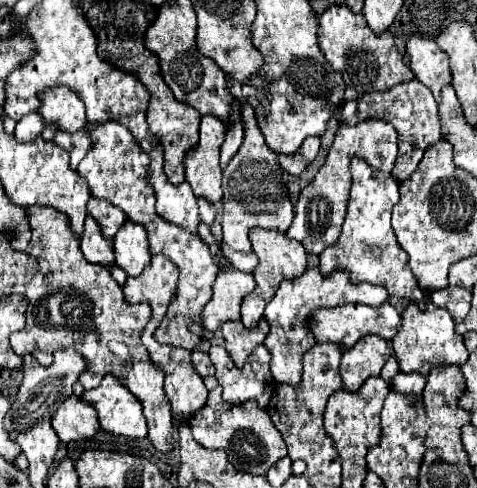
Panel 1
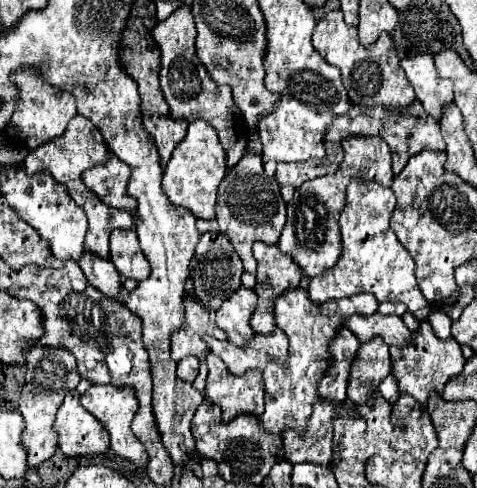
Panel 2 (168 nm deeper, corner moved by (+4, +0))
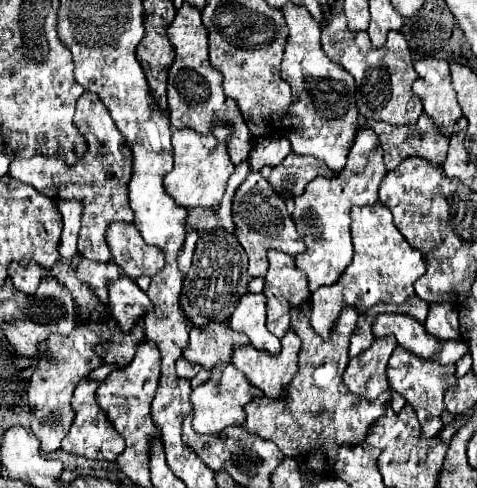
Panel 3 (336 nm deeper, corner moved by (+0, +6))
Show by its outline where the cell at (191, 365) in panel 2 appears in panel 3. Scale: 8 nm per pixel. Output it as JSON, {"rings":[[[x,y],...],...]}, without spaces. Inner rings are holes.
{"rings":[[[179,358],[177,360],[177,376],[181,376],[181,378],[193,378],[197,372],[199,372],[201,368],[199,368],[199,364],[195,364],[195,362],[189,362],[189,360],[185,360],[185,358]]]}

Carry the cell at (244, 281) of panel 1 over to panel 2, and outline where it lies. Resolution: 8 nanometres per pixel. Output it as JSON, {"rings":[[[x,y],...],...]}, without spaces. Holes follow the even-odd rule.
{"rings":[[[239,288],[233,292],[231,298],[223,302],[223,306],[215,312],[215,322],[221,330],[227,332],[229,340],[237,346],[249,344],[255,336],[253,328],[249,326],[249,318],[257,306],[257,294],[249,288]]]}

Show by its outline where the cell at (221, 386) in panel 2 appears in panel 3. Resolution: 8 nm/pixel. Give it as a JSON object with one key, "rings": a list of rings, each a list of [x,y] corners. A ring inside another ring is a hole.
{"rings":[[[227,364],[223,370],[213,370],[211,378],[193,388],[191,400],[193,400],[193,428],[199,434],[213,434],[221,432],[227,426],[239,426],[245,422],[245,404],[255,394],[255,386],[245,380],[245,374],[241,374],[233,364]]]}

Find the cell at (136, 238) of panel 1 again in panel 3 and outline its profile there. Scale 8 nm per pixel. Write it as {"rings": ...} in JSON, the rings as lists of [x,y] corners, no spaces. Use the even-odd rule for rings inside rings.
{"rings":[[[113,222],[107,228],[107,244],[117,266],[129,278],[153,276],[163,270],[163,252],[147,244],[133,224]]]}

